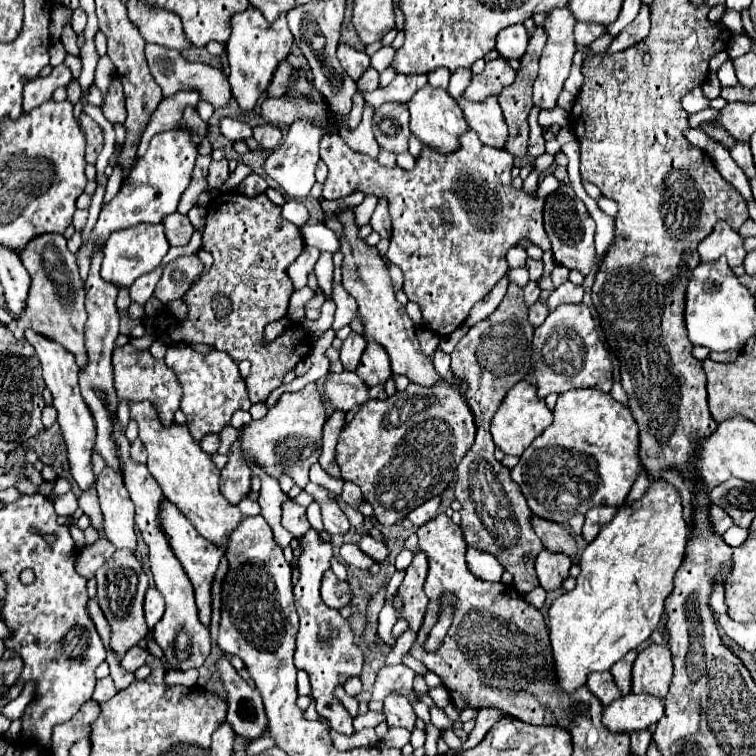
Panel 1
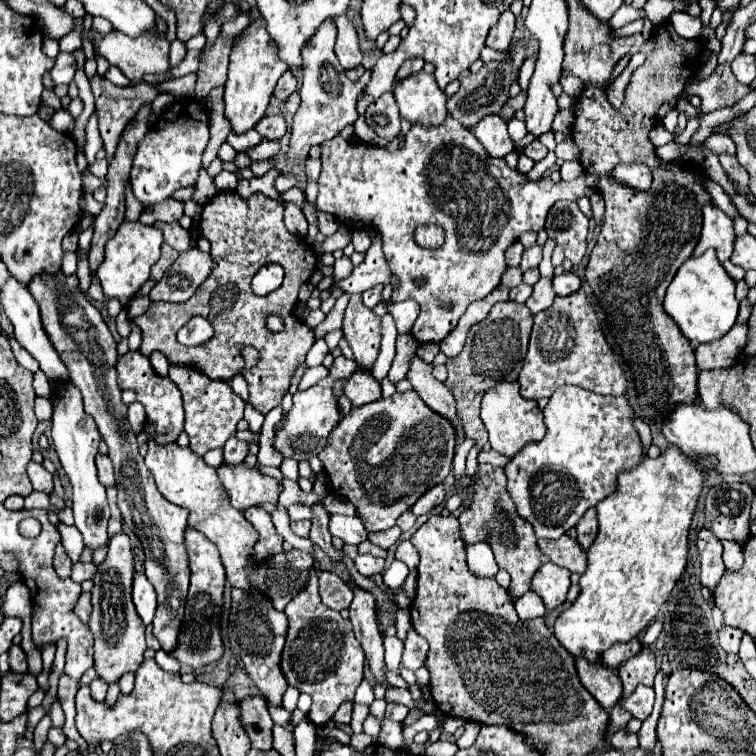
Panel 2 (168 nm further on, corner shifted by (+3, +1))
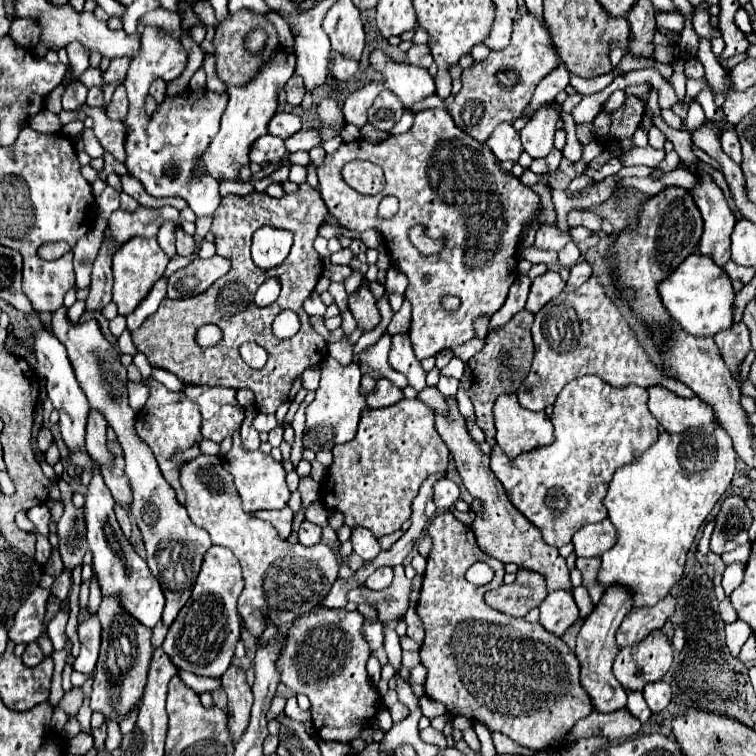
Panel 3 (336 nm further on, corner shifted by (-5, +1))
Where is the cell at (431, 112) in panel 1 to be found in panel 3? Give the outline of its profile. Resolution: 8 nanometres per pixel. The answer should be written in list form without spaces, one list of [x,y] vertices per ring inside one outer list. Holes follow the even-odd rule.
[[[382,50],[370,52],[370,66],[384,76],[386,88],[394,92],[402,100],[404,106],[420,102],[432,96],[436,90],[434,80],[428,74],[428,70],[414,64],[394,62]]]

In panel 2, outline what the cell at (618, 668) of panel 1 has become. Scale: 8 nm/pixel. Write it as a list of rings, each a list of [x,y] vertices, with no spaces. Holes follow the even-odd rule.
[[[640,638],[630,640],[630,642],[624,642],[624,644],[614,644],[612,650],[604,652],[604,656],[602,656],[602,664],[604,664],[606,668],[616,670],[616,668],[618,668],[620,664],[624,664],[628,658],[636,656],[636,654],[640,652],[640,648],[642,648]]]

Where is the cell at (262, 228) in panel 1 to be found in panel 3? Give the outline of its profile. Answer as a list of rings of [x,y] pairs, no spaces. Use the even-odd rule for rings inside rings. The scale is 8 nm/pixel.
[[[300,184],[296,194],[284,194],[282,198],[270,198],[266,192],[254,192],[250,196],[226,196],[214,214],[212,234],[216,254],[222,254],[232,262],[230,272],[218,278],[200,296],[184,300],[164,298],[160,302],[160,308],[152,316],[148,316],[138,330],[132,332],[132,342],[138,352],[146,354],[148,362],[154,368],[176,374],[184,384],[208,384],[234,390],[248,388],[254,392],[258,412],[274,414],[276,408],[288,398],[294,378],[302,374],[308,366],[320,364],[328,352],[324,338],[312,328],[308,314],[302,308],[302,302],[312,294],[322,274],[322,262],[318,258],[318,252],[314,250],[314,238],[318,236],[318,228],[326,224],[326,216],[328,208],[322,196],[308,184]],[[266,224],[294,232],[294,244],[288,258],[284,260],[284,264],[272,270],[262,270],[254,266],[250,258],[252,232]],[[268,278],[278,278],[282,284],[282,292],[272,306],[258,308],[254,304],[254,294],[258,286]],[[244,286],[246,292],[242,292]],[[286,308],[300,312],[302,326],[295,336],[281,340],[272,334],[272,320],[280,314],[280,310]],[[204,324],[216,324],[222,330],[222,340],[212,348],[200,348],[194,340],[196,328]],[[244,342],[256,342],[268,352],[264,368],[252,370],[240,358],[238,348]]]

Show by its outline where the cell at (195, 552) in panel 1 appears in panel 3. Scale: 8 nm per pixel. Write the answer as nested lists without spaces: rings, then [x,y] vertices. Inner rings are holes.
[[[212,546],[204,558],[188,602],[178,612],[162,644],[164,652],[178,670],[212,678],[220,678],[224,674],[232,662],[234,646],[240,640],[240,616],[236,612],[236,600],[242,588],[244,580],[236,556],[224,546]]]

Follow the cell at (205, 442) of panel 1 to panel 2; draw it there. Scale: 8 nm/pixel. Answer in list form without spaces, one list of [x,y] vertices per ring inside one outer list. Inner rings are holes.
[[[230,438],[224,444],[224,464],[226,466],[242,464],[246,454],[248,454],[248,442],[240,442],[238,438]]]

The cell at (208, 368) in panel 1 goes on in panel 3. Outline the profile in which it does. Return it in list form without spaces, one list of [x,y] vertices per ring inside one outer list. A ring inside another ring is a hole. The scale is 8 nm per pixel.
[[[184,386],[184,394],[202,410],[202,436],[222,442],[240,430],[244,408],[236,402],[236,390],[212,386]]]

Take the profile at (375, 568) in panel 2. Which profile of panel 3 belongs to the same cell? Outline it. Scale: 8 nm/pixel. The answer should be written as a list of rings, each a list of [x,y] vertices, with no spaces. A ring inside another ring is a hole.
[[[378,568],[374,574],[368,576],[364,586],[370,590],[384,590],[390,584],[392,584],[392,568]]]

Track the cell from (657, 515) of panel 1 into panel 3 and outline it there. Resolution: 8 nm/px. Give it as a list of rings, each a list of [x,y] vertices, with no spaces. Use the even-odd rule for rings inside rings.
[[[720,424],[688,428],[680,434],[662,432],[636,462],[620,468],[604,498],[608,518],[618,530],[618,542],[604,552],[598,572],[604,588],[624,584],[634,594],[634,606],[652,606],[682,578],[686,554],[698,528],[732,482],[736,452]]]

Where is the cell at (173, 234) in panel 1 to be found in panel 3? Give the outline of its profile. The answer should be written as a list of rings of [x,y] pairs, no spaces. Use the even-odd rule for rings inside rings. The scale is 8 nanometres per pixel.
[[[178,228],[178,232],[176,232],[176,254],[190,256],[192,252],[194,252],[194,238],[184,234],[182,228]]]

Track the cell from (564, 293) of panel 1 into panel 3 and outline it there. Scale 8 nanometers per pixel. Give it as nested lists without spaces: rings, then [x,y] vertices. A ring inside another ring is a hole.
[[[576,262],[572,268],[570,268],[570,278],[568,282],[572,286],[580,286],[584,284],[584,280],[588,280],[592,276],[592,268],[588,262]]]

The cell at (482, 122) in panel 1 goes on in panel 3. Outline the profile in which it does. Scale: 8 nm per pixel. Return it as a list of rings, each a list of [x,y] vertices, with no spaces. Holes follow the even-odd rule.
[[[500,124],[500,128],[496,128],[496,132],[488,138],[488,146],[498,160],[518,162],[520,154],[524,152],[520,136],[512,128],[512,124]]]

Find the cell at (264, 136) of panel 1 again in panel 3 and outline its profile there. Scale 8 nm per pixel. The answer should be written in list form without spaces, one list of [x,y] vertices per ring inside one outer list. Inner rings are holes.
[[[276,112],[274,118],[272,118],[270,124],[268,124],[268,134],[286,140],[286,138],[290,138],[292,134],[296,134],[300,128],[302,128],[300,116],[290,114],[290,112]]]

